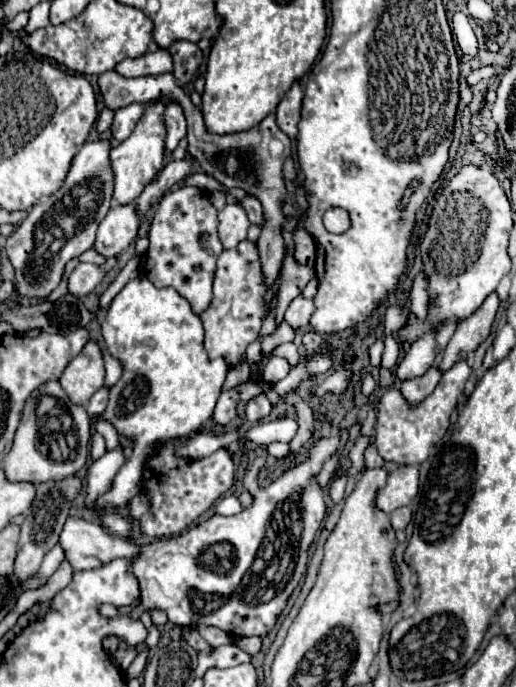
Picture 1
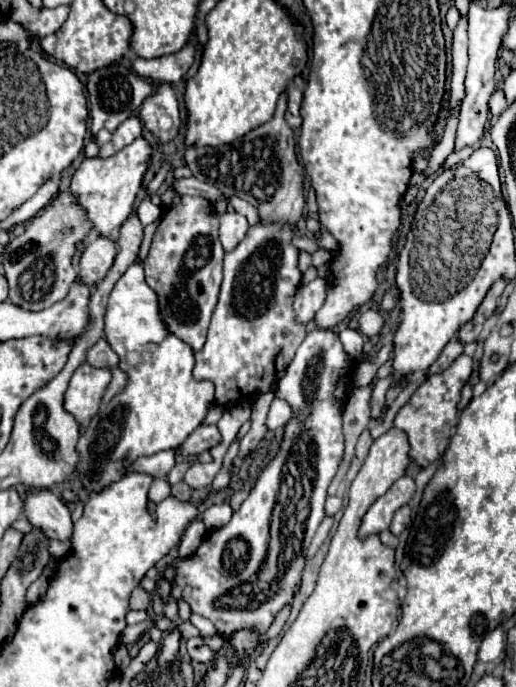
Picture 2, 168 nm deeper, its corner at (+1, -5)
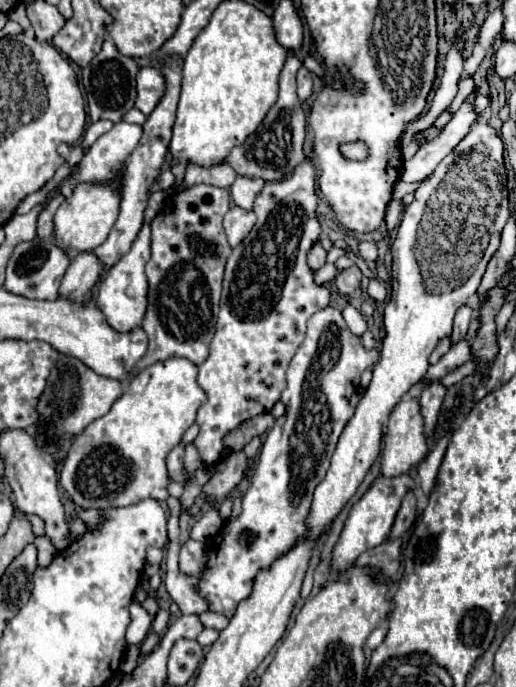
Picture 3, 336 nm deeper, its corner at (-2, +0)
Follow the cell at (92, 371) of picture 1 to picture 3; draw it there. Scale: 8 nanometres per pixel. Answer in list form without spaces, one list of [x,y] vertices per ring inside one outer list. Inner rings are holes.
[[[60,356],[56,366],[52,368],[52,374],[48,376],[44,394],[38,398],[38,420],[34,424],[36,430],[36,444],[40,448],[50,446],[52,442],[66,444],[76,434],[80,434],[94,418],[104,416],[110,406],[122,396],[122,384],[118,380],[106,378],[90,370],[86,364],[82,364],[78,358],[72,356]]]

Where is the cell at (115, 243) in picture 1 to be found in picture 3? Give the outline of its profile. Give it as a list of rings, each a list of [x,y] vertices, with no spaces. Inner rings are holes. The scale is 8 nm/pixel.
[[[92,252],[78,254],[74,258],[74,264],[70,262],[62,284],[60,284],[60,298],[66,298],[70,302],[82,300],[96,284],[100,276],[100,262]]]

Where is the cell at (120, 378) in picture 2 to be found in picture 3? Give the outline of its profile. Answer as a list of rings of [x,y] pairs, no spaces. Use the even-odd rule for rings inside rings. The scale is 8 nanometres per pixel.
[[[194,184],[170,196],[164,210],[152,220],[152,256],[146,264],[148,310],[142,320],[150,346],[134,374],[156,360],[186,358],[198,366],[208,358],[208,346],[216,330],[224,266],[232,252],[222,228],[222,216],[228,208],[230,192],[226,188]]]

